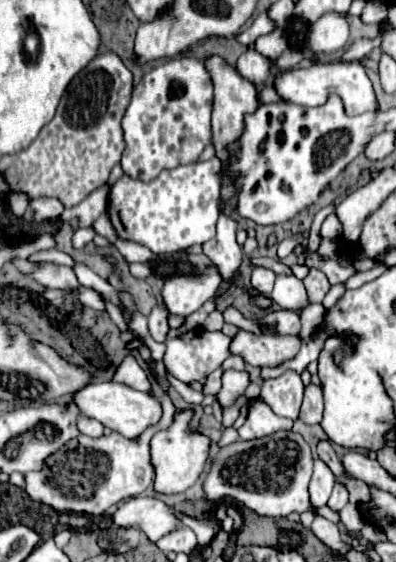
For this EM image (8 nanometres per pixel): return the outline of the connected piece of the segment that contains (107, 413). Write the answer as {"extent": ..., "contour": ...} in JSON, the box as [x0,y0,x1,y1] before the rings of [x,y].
{"extent":[74,383,162,439],"contour":[[[96,383],[88,385],[82,391],[76,393],[74,403],[78,403],[80,413],[86,417],[92,417],[100,421],[104,427],[128,437],[128,439],[138,439],[148,427],[156,425],[162,417],[162,407],[156,397],[152,397],[146,391],[136,391],[128,385],[122,383]]]}

